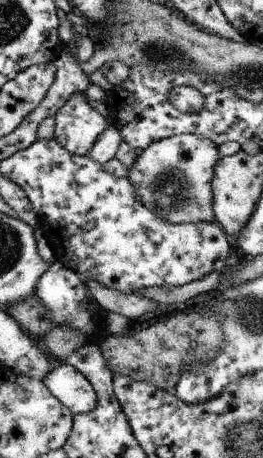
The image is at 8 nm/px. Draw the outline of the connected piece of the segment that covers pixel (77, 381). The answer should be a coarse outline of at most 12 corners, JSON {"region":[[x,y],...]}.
{"region":[[68,364],[44,375],[44,385],[74,416],[98,403],[92,384]]}

